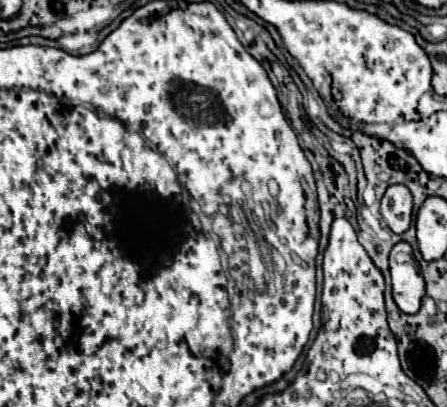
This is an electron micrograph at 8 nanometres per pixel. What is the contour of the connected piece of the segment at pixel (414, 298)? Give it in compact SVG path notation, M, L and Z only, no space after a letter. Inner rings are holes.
M400 241L390 251L390 275L392 275L392 295L402 313L414 315L420 309L420 301L426 293L424 277L414 261L412 247Z

